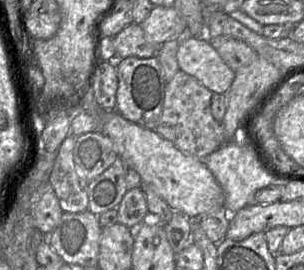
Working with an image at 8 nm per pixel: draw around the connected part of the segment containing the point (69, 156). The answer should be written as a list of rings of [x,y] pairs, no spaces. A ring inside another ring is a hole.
[[[69,134],[61,143],[50,173],[49,182],[63,212],[81,213],[88,210],[88,182],[79,174],[74,162],[75,138]]]

